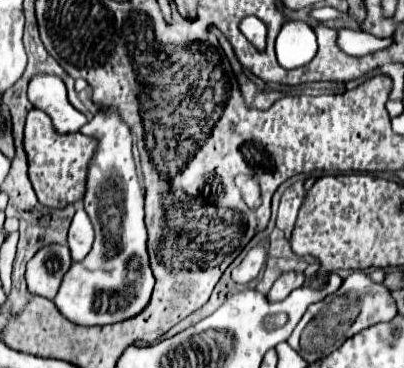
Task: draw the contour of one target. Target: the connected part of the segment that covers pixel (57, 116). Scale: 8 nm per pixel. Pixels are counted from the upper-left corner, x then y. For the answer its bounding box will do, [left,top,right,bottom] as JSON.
[28,75,88,133]

